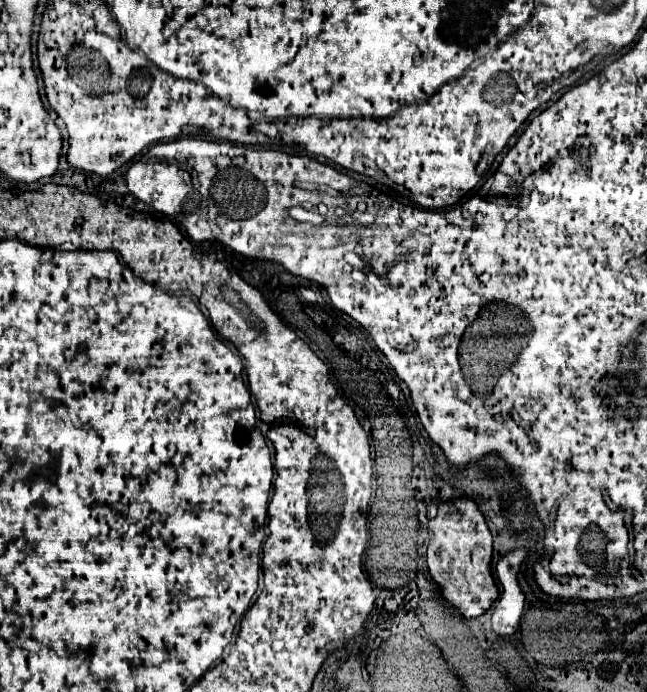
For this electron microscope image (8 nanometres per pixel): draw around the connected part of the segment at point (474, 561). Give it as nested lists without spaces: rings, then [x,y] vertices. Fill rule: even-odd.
[[[461,496],[461,498],[441,502],[437,516],[429,520],[429,532],[431,532],[431,542],[427,546],[427,566],[429,566],[429,574],[433,576],[433,580],[441,586],[443,596],[465,618],[477,618],[483,612],[487,612],[489,606],[493,604],[493,600],[499,597],[499,591],[491,564],[493,538],[487,524],[485,524],[483,514],[477,508],[477,504],[469,496]]]

